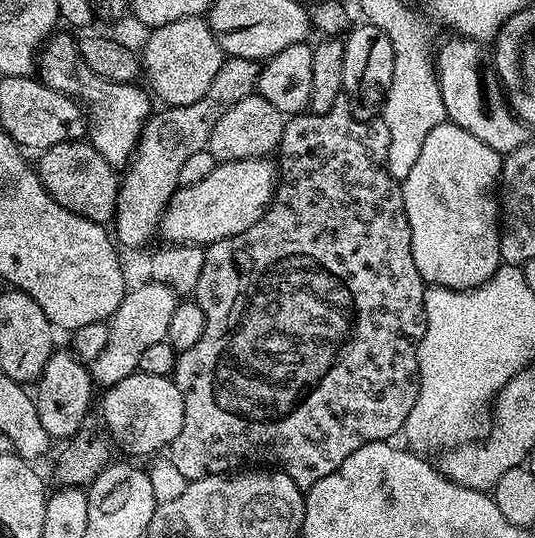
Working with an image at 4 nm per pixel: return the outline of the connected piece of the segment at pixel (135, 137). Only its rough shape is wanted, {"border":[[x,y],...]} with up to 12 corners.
{"border":[[54,32],[39,78],[76,98],[88,141],[115,168],[137,150],[150,95],[93,74]]}

